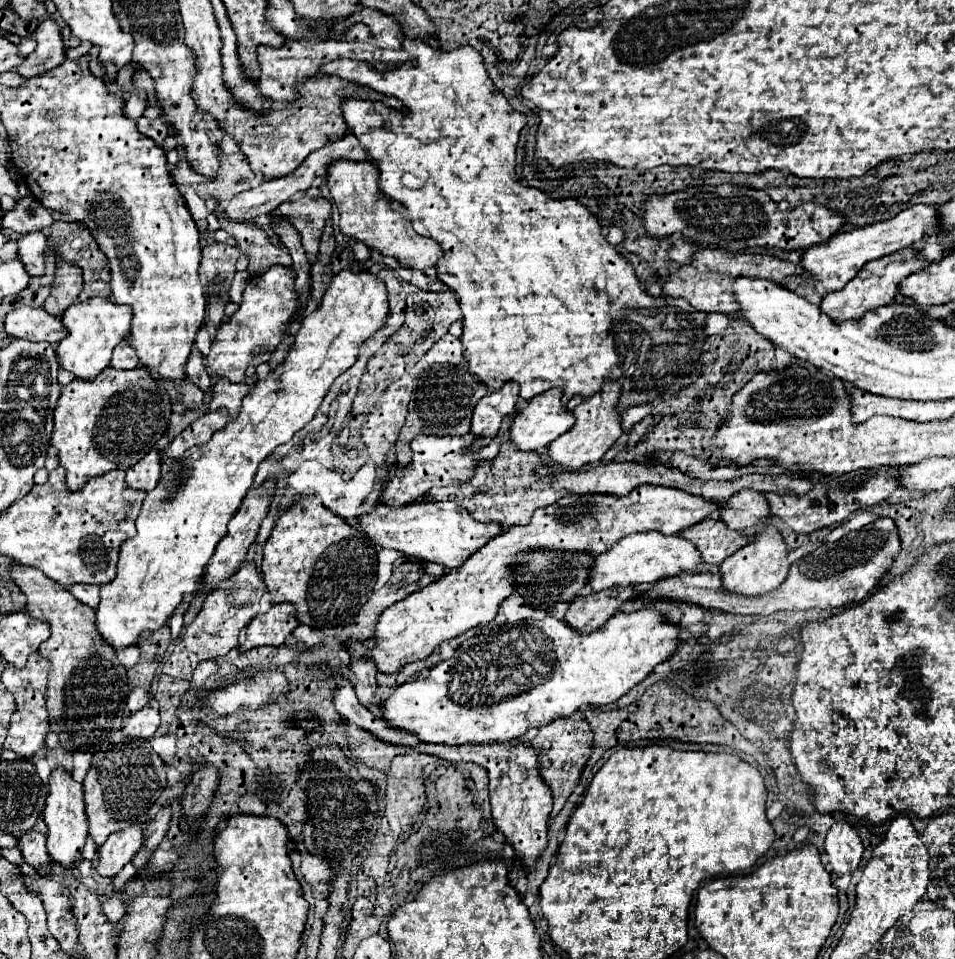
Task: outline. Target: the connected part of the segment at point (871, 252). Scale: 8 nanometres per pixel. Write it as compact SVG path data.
M913 205L913 207L901 211L899 215L895 215L893 219L873 223L867 227L859 227L849 233L833 235L827 243L815 245L803 253L803 269L809 273L809 277L807 279L801 275L787 277L785 287L809 301L819 301L827 293L843 289L861 271L861 267L867 261L879 259L879 257L895 253L899 249L905 249L909 245L913 245L915 241L919 241L925 233L933 233L933 231L937 231L935 207L933 205Z

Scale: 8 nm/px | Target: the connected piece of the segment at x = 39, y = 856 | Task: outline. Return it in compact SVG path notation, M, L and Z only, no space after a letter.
M29 831L29 833L23 833L19 839L19 851L23 855L23 859L33 865L35 869L51 863L49 855L47 855L47 849L45 849L45 835L43 833L37 833L37 831Z

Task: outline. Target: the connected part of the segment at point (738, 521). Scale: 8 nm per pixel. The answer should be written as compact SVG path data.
M741 489L729 501L721 503L719 517L729 529L743 531L747 527L767 523L769 505L765 503L763 493L757 493L753 489Z

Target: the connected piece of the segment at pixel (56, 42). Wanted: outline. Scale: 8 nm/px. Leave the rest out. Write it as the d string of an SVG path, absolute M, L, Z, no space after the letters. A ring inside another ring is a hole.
M49 19L49 27L37 27L35 31L37 49L25 57L25 61L15 69L23 77L43 75L65 61L65 45L61 39L61 29L55 19Z

